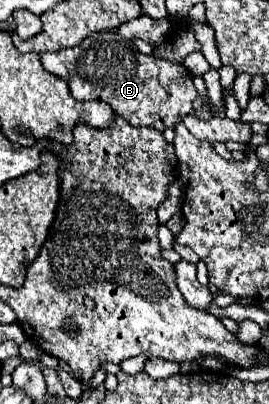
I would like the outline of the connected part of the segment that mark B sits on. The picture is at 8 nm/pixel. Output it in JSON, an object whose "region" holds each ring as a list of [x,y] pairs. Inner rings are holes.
{"region":[[[114,30],[94,32],[72,48],[44,52],[40,54],[40,62],[50,74],[68,82],[74,100],[102,100],[136,128],[150,126],[164,132],[176,126],[176,122],[192,110],[192,102],[198,96],[190,76],[182,74],[182,66],[140,54],[134,42],[120,38]]]}

